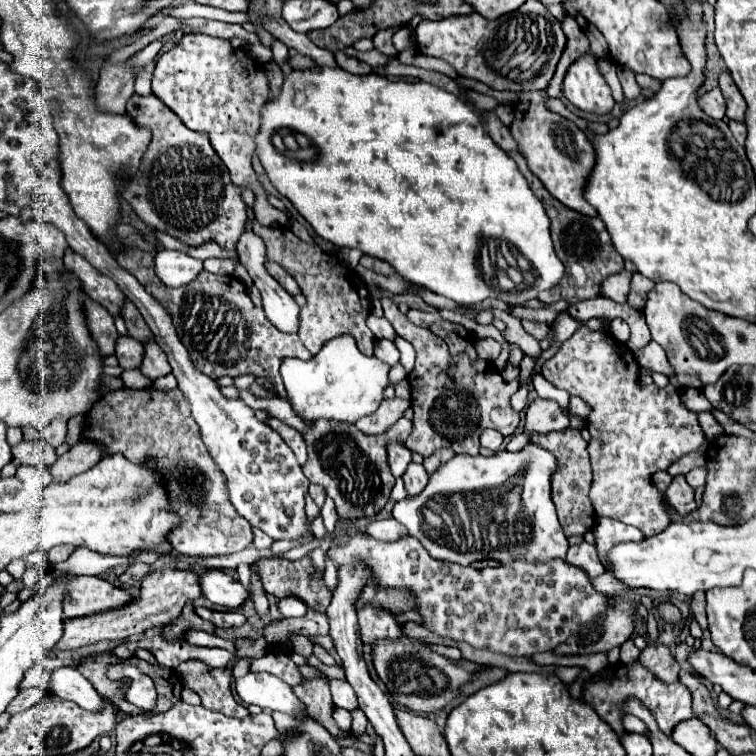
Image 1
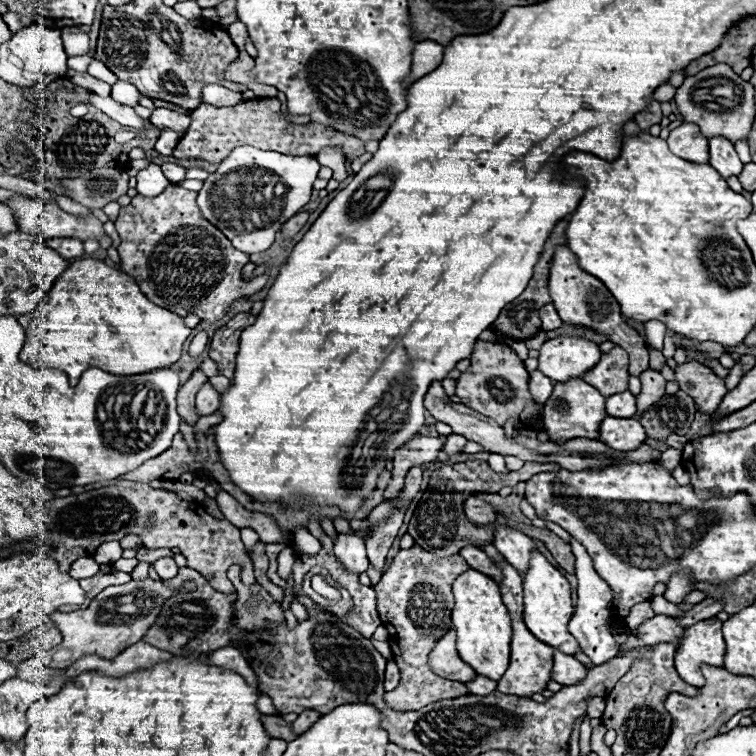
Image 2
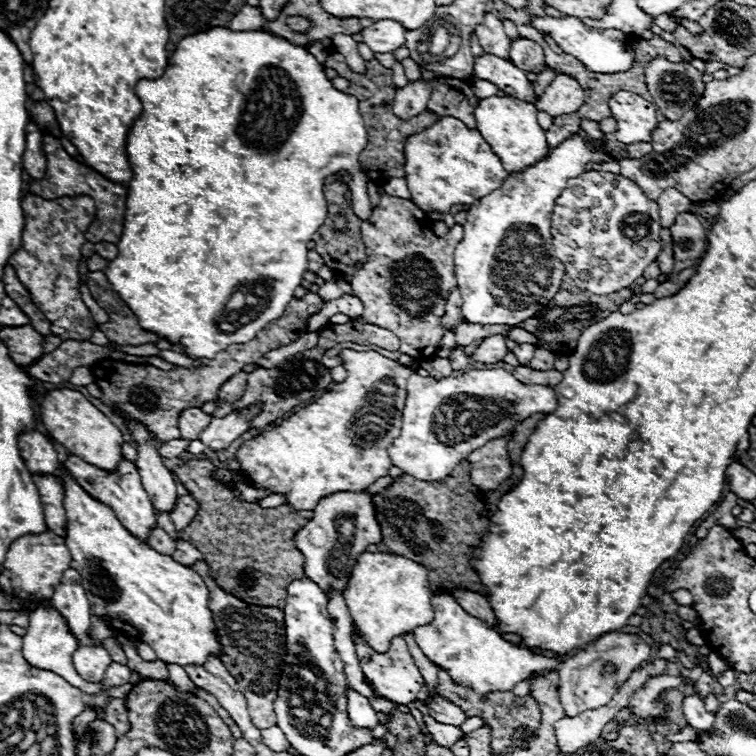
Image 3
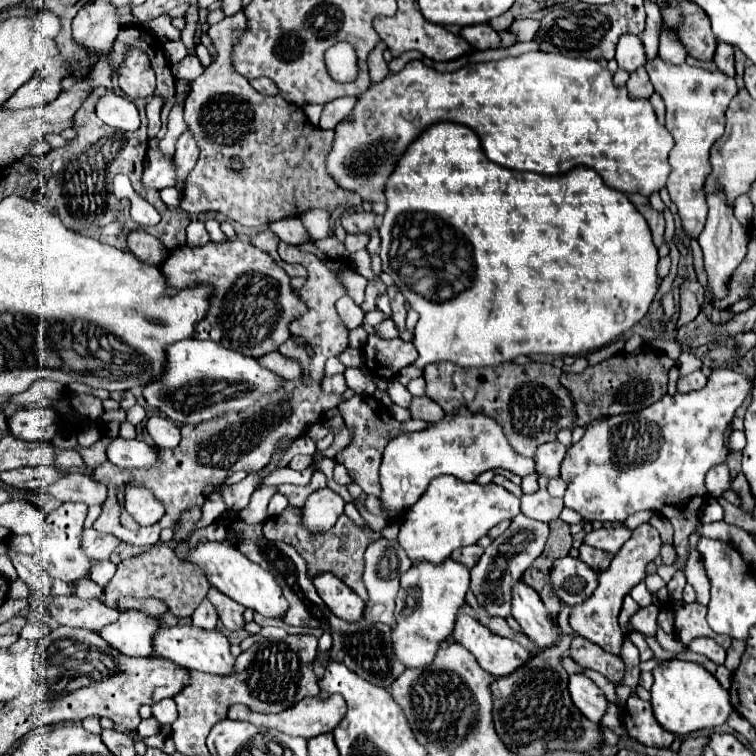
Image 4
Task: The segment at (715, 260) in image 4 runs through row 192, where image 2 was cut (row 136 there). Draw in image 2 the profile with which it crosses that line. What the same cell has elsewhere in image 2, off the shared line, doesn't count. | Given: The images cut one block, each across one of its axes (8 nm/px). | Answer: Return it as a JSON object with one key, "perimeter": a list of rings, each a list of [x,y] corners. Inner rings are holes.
{"perimeter":[[[714,136],[710,142],[710,166],[720,172],[722,178],[738,176],[742,172],[742,162],[734,150],[734,144],[722,136]]]}

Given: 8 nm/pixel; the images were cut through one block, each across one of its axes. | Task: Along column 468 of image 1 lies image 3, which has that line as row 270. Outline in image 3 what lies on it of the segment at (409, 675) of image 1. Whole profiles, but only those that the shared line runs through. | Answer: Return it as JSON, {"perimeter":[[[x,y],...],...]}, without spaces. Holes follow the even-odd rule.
{"perimeter":[[[682,212],[676,218],[676,222],[670,226],[670,232],[674,238],[674,270],[672,272],[680,272],[684,268],[696,266],[708,246],[706,230],[698,222],[698,218],[692,212]]]}

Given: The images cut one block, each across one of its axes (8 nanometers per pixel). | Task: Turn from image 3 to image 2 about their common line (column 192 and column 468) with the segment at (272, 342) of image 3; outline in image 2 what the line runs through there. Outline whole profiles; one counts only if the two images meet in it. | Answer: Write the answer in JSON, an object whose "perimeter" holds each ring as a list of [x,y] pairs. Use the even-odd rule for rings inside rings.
{"perimeter":[[[476,342],[476,350],[470,356],[472,364],[466,372],[460,374],[458,382],[458,398],[468,408],[474,408],[476,412],[494,418],[500,426],[506,424],[508,418],[516,420],[514,428],[528,428],[536,418],[542,414],[542,406],[536,404],[528,392],[528,372],[522,364],[522,360],[516,356],[516,352],[508,346],[502,346],[498,342]]]}

